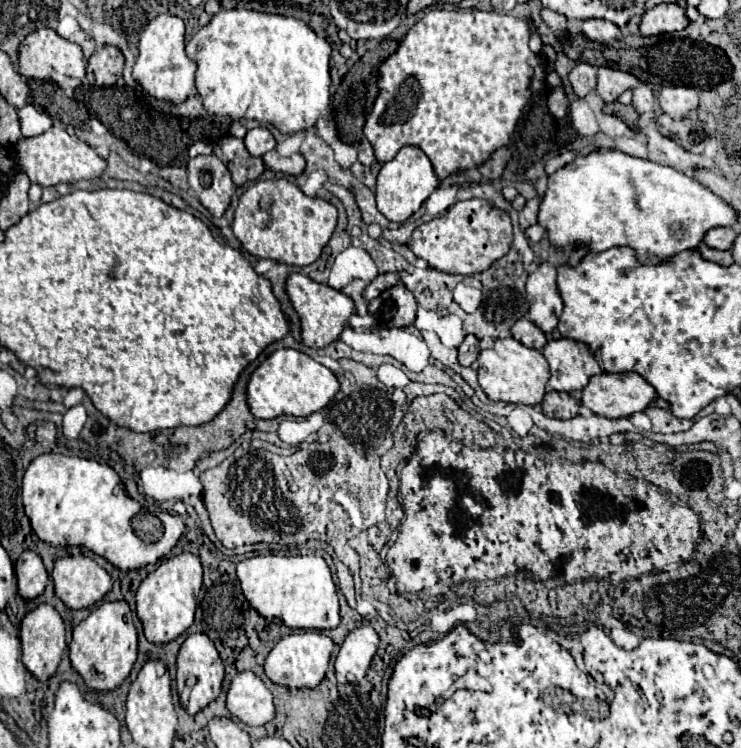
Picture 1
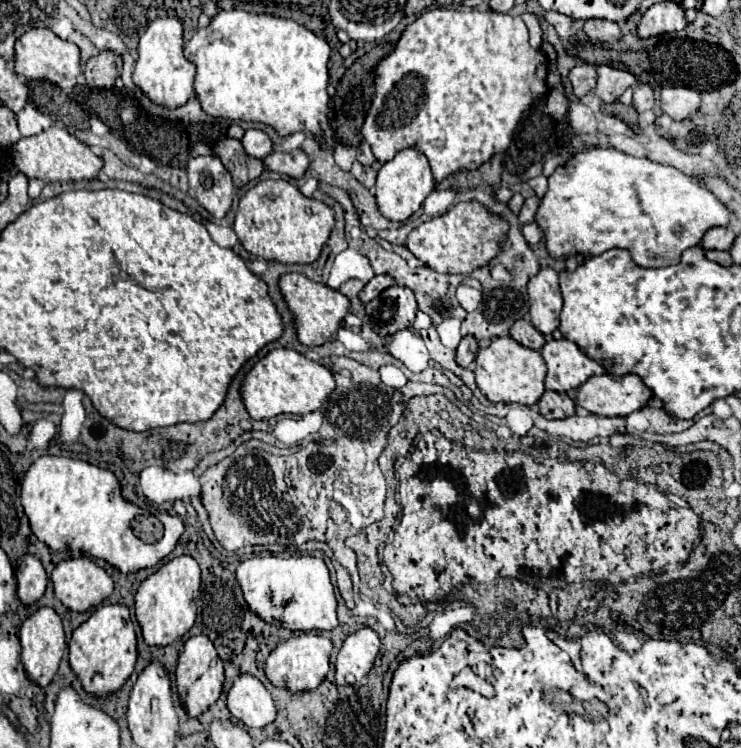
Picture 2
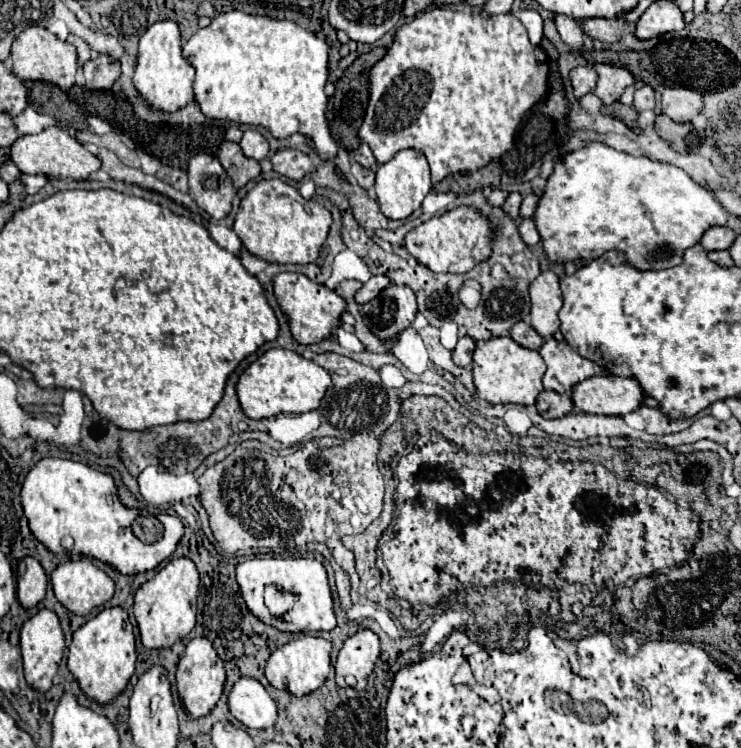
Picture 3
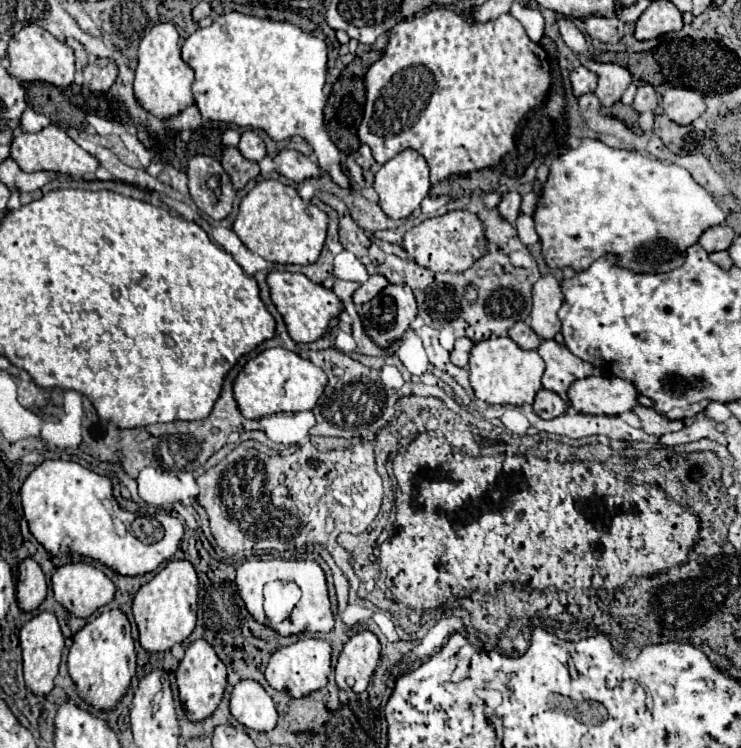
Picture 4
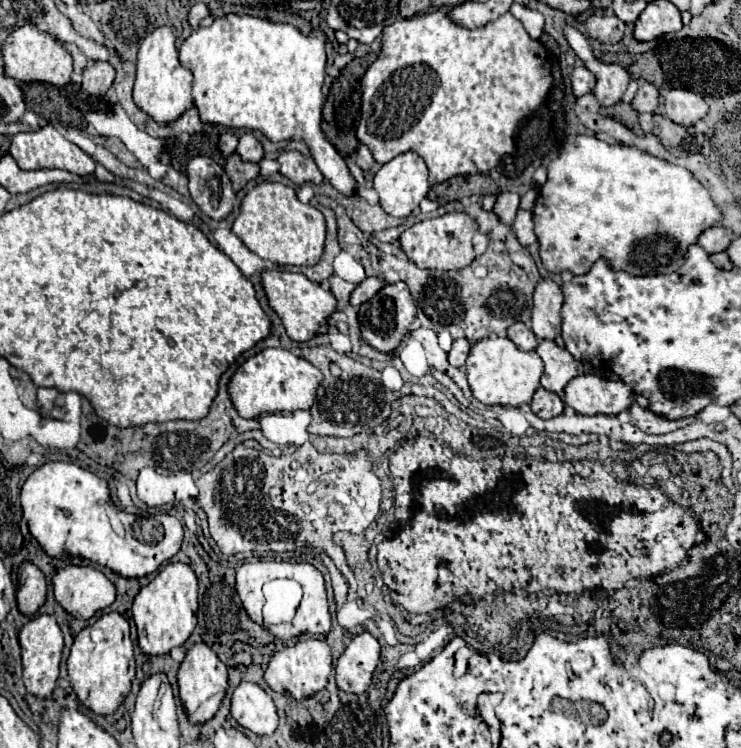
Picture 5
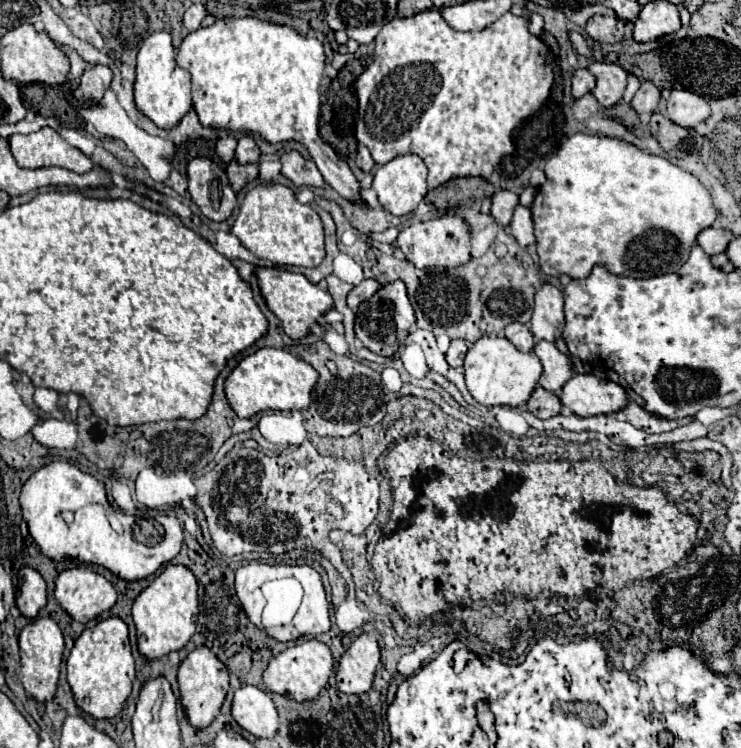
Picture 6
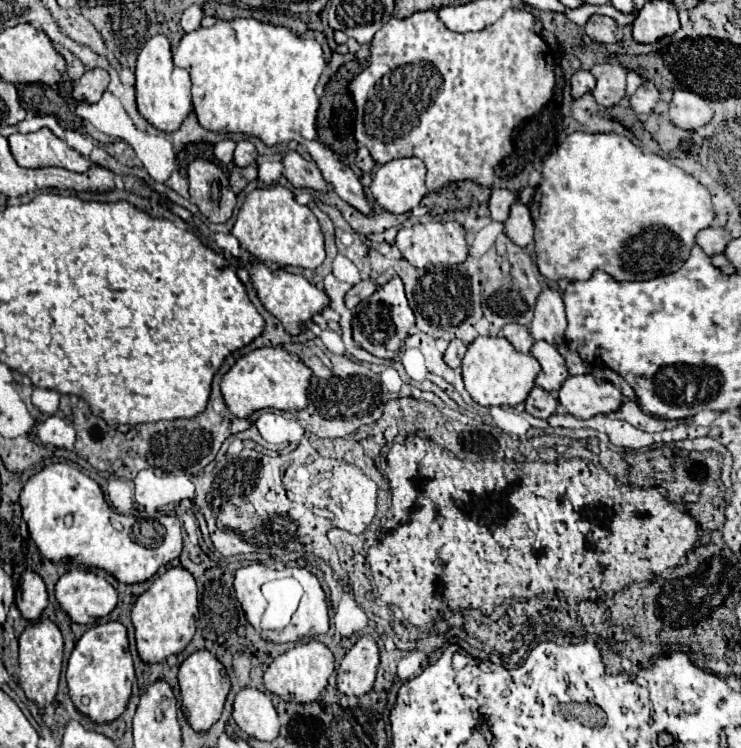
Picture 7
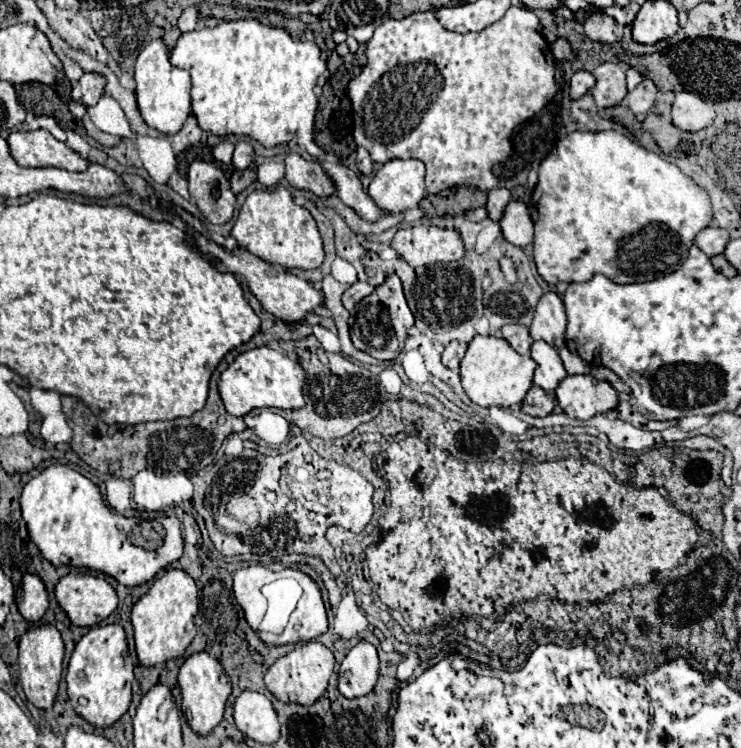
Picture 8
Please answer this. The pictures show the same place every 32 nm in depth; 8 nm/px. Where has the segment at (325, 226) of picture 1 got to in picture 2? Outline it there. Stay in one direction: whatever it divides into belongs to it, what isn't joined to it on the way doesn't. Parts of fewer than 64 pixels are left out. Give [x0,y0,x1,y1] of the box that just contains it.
[234,180,334,264]

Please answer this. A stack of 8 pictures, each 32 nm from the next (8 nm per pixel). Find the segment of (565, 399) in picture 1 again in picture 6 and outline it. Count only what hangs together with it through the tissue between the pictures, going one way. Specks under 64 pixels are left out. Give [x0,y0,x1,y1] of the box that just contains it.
[528,386,562,418]

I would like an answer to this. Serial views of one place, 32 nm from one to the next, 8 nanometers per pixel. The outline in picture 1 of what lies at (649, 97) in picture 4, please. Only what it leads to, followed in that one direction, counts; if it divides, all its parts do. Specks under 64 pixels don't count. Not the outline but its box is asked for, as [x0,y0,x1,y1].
[632,84,654,114]

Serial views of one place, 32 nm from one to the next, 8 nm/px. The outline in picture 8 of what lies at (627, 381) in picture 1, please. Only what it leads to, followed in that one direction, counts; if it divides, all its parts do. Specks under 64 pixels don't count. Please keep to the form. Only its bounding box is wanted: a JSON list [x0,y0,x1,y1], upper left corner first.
[556,374,618,420]

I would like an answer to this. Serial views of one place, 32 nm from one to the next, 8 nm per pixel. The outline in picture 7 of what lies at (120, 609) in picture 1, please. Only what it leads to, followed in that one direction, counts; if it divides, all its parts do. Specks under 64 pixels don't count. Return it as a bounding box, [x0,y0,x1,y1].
[66,622,134,724]

